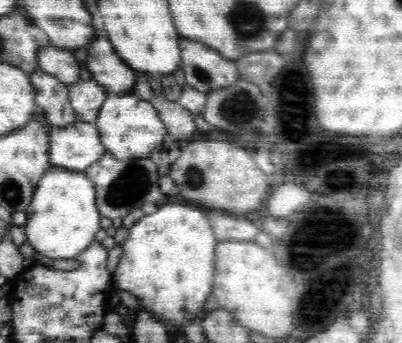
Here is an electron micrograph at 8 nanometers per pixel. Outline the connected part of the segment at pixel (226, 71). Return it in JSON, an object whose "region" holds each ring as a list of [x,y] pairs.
{"region":[[[182,38],[179,46],[179,66],[184,71],[186,85],[208,95],[212,90],[230,87],[238,81],[238,68],[234,60],[226,59],[202,42]]]}

